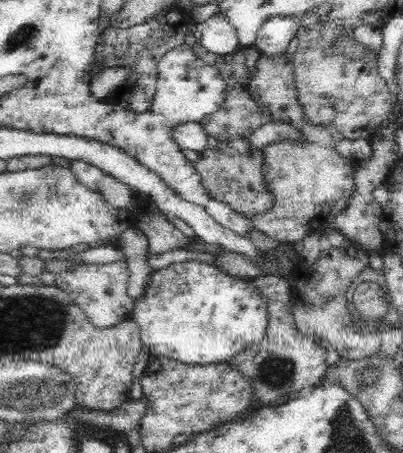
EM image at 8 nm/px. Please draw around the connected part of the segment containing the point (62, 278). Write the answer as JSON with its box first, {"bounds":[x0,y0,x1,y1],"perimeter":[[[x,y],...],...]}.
{"bounds":[54,262,133,328],"perimeter":[[[126,262],[92,263],[77,265],[69,271],[60,273],[54,285],[71,296],[94,326],[110,328],[116,322],[128,319],[132,313],[133,300],[127,287],[128,281],[129,268]]]}

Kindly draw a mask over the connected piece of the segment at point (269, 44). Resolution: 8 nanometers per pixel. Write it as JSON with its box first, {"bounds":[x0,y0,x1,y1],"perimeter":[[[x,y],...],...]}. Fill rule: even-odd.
{"bounds":[254,16,304,56],"perimeter":[[[275,16],[269,18],[262,26],[255,37],[254,46],[264,55],[274,56],[286,51],[290,40],[297,34],[297,30],[303,24],[304,16],[295,17]]]}

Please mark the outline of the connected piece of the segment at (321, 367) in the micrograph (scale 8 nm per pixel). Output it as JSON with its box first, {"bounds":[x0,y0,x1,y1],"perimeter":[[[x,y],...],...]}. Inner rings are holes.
{"bounds":[227,275,327,406],"perimeter":[[[264,275],[256,277],[253,286],[265,297],[268,312],[268,326],[265,329],[265,337],[250,348],[236,353],[227,360],[230,367],[236,368],[249,379],[253,386],[253,394],[261,406],[271,406],[280,396],[286,396],[288,392],[298,392],[305,386],[314,385],[327,368],[326,350],[316,344],[311,336],[305,335],[296,328],[296,320],[293,318],[293,302],[291,287],[288,279],[276,275]]]}

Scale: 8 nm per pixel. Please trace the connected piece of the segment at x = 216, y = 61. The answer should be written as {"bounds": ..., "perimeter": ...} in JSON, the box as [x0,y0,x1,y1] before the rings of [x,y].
{"bounds":[190,41,266,143],"perimeter":[[[196,41],[192,46],[190,46],[195,55],[202,60],[205,60],[208,64],[215,66],[219,71],[221,71],[222,78],[225,80],[225,101],[220,107],[220,110],[213,112],[210,116],[205,116],[199,123],[202,125],[204,131],[208,136],[214,137],[218,143],[221,141],[224,143],[231,142],[232,137],[250,136],[254,130],[258,130],[266,120],[261,111],[260,106],[257,102],[254,102],[248,92],[244,89],[242,83],[237,83],[232,77],[232,65],[226,62],[224,55],[212,54],[204,50],[202,46]]]}

